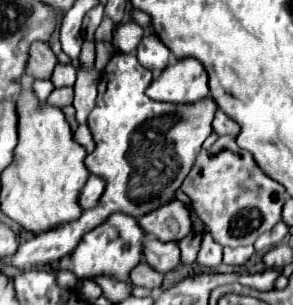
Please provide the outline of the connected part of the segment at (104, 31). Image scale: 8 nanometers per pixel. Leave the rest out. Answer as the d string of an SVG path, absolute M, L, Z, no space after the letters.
M104 17L95 32L95 42L111 40L114 27L113 21L108 17Z

